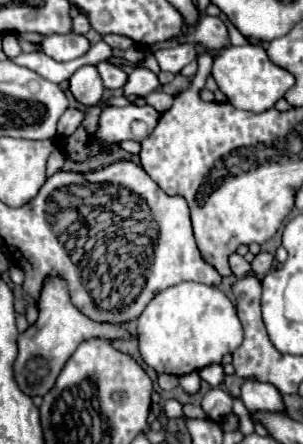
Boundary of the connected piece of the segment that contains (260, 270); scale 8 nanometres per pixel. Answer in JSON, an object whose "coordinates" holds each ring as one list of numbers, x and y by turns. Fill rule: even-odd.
{"coordinates":[[261,251,251,263,257,277,265,277,265,273,271,269,271,265,273,265,273,255,267,253,267,251]]}

